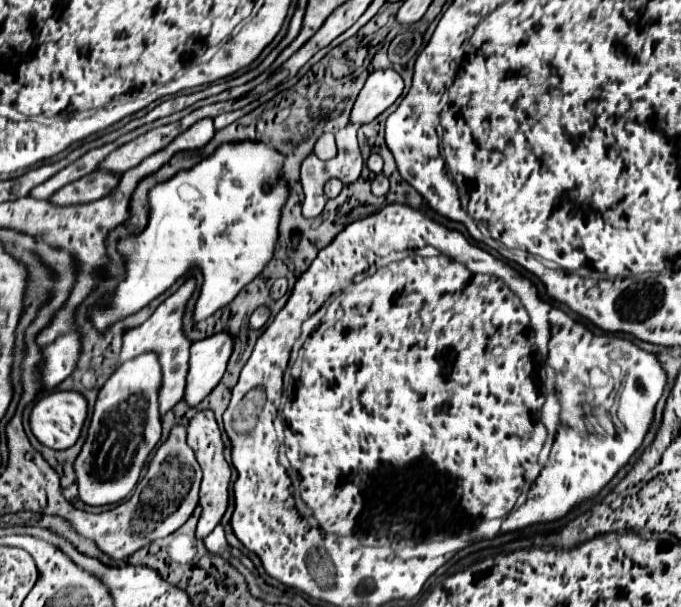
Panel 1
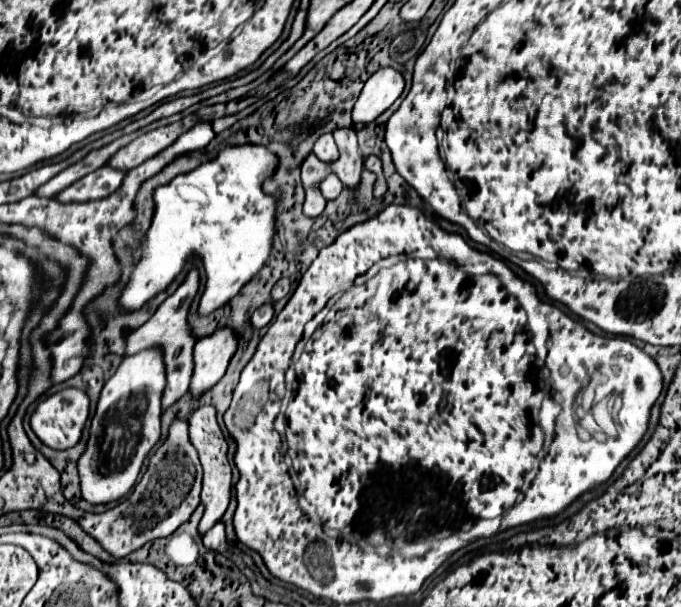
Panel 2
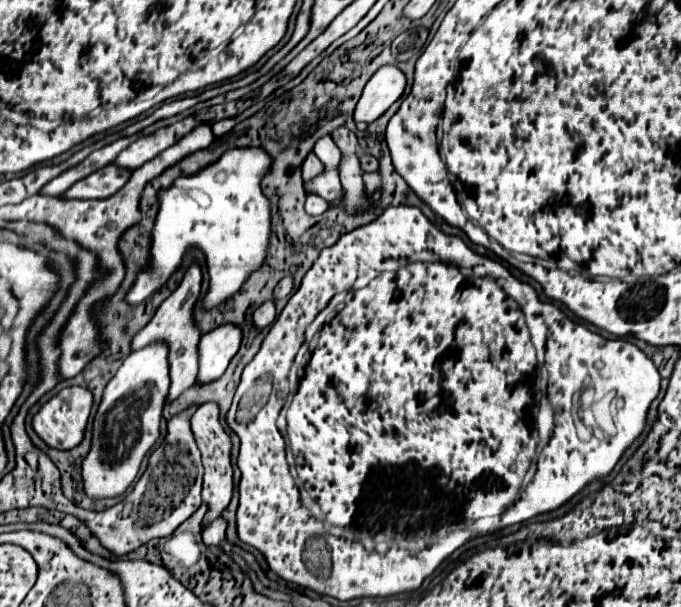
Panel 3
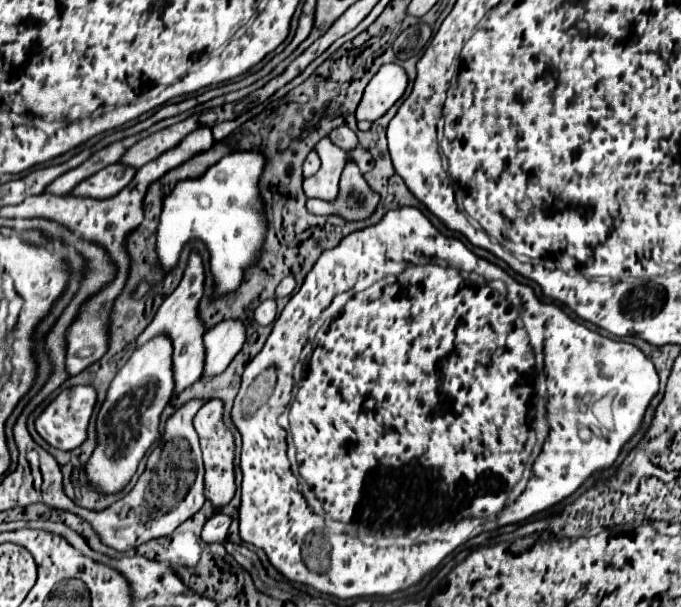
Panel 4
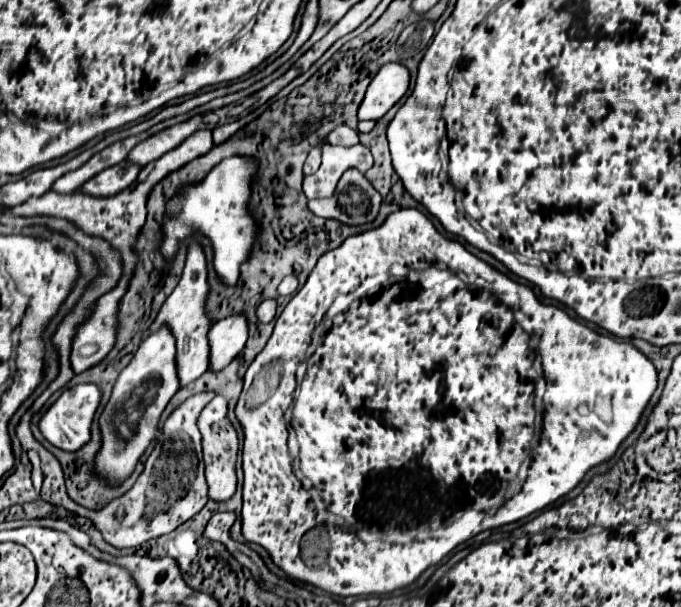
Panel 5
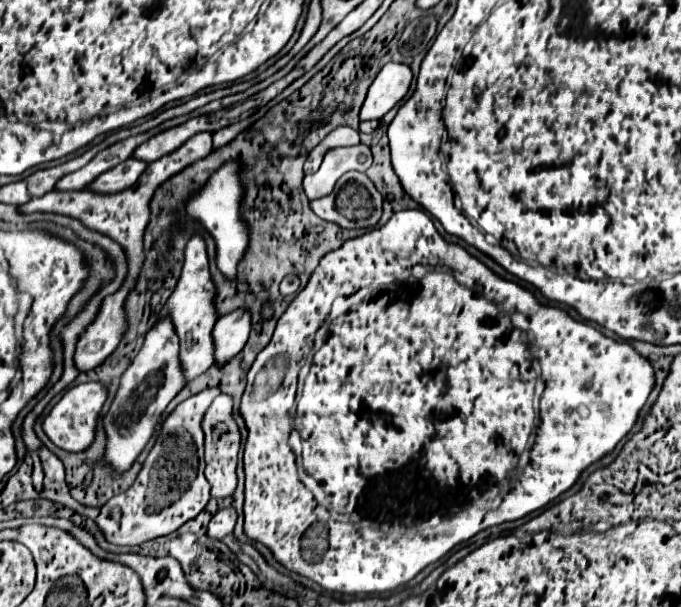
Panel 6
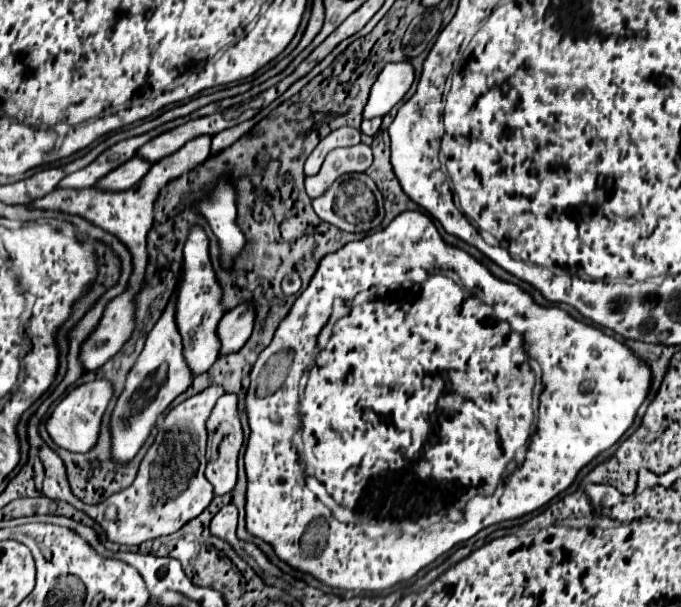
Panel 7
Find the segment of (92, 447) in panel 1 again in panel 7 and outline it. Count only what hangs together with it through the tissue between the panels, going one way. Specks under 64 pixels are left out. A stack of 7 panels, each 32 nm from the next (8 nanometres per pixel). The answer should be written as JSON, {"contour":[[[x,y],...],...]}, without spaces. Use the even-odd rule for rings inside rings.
{"contour":[[[176,292],[172,294],[162,318],[148,334],[146,346],[138,356],[134,368],[126,378],[126,388],[116,402],[112,414],[112,456],[120,462],[128,462],[136,456],[144,440],[148,438],[158,416],[170,406],[170,402],[192,386],[194,374],[182,356],[182,336],[176,326]]]}

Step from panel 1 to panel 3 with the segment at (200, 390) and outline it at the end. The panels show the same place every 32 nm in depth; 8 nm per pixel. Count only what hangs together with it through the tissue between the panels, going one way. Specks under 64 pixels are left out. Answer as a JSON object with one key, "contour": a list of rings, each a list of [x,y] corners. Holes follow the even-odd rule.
{"contour":[[[222,324],[200,340],[200,372],[196,384],[208,384],[224,374],[242,344],[242,328]]]}

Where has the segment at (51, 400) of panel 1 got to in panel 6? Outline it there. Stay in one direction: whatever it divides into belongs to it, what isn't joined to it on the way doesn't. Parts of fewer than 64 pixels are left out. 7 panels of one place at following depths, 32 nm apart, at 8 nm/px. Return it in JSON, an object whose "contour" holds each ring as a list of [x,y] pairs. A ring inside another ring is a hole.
{"contour":[[[100,382],[98,384],[80,384],[80,386],[74,386],[72,390],[66,390],[60,402],[44,418],[42,422],[44,432],[58,448],[68,450],[68,452],[84,452],[94,442],[96,422],[98,422],[98,416],[102,412],[106,398],[108,398],[108,390]]]}

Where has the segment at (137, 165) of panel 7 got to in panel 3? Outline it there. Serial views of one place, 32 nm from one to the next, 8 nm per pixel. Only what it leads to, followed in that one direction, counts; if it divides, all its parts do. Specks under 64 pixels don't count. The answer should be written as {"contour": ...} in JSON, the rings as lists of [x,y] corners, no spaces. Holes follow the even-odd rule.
{"contour":[[[110,164],[98,172],[94,172],[92,176],[86,176],[84,180],[76,182],[66,194],[64,198],[78,198],[78,200],[88,200],[88,198],[108,198],[112,194],[116,194],[130,178],[132,170]]]}

